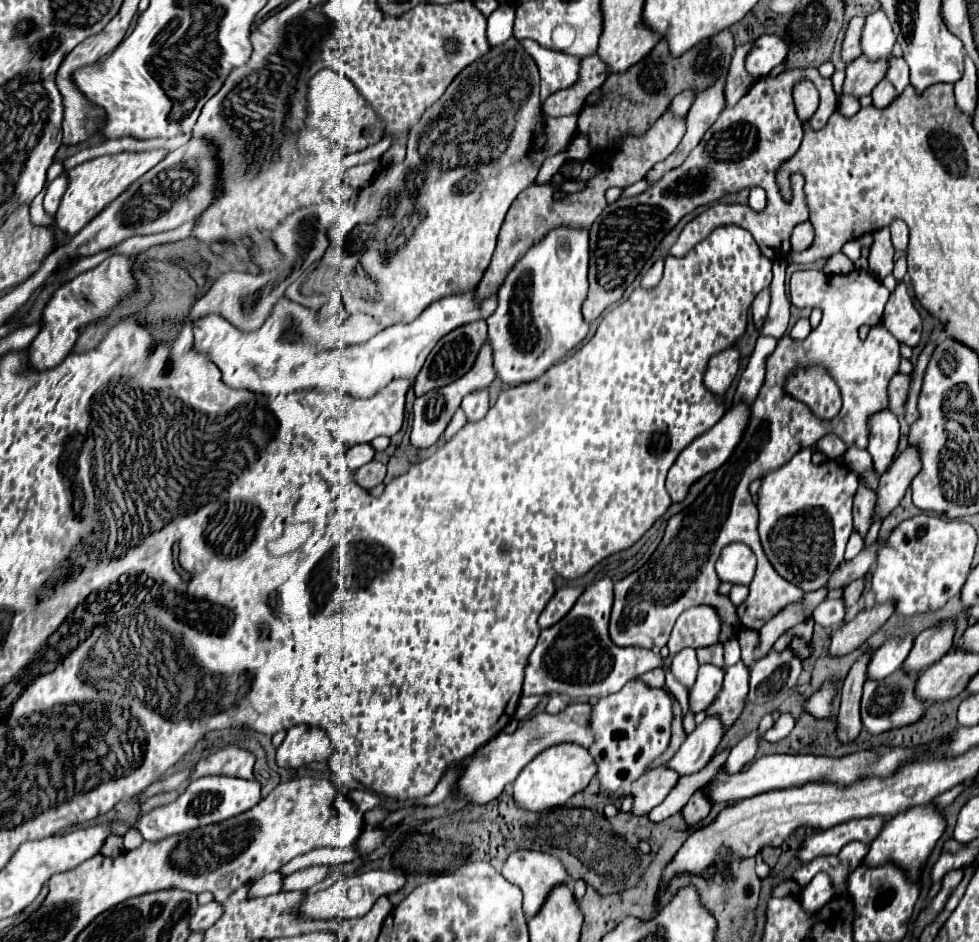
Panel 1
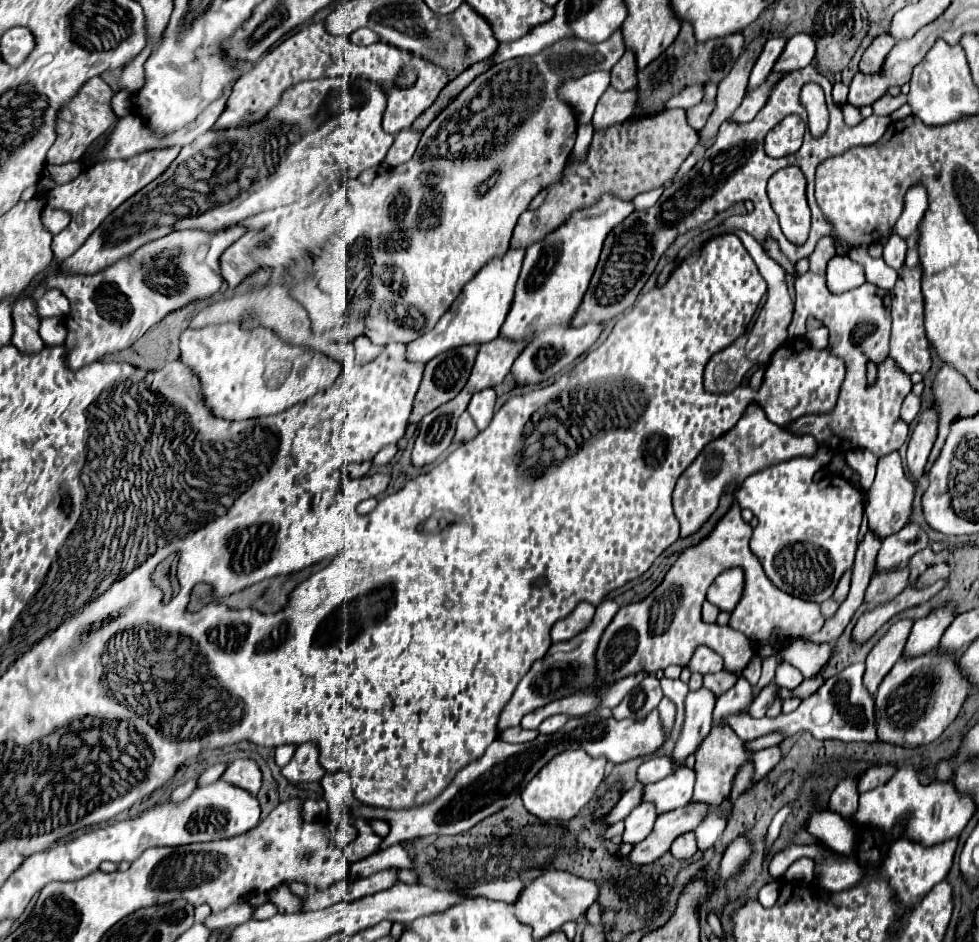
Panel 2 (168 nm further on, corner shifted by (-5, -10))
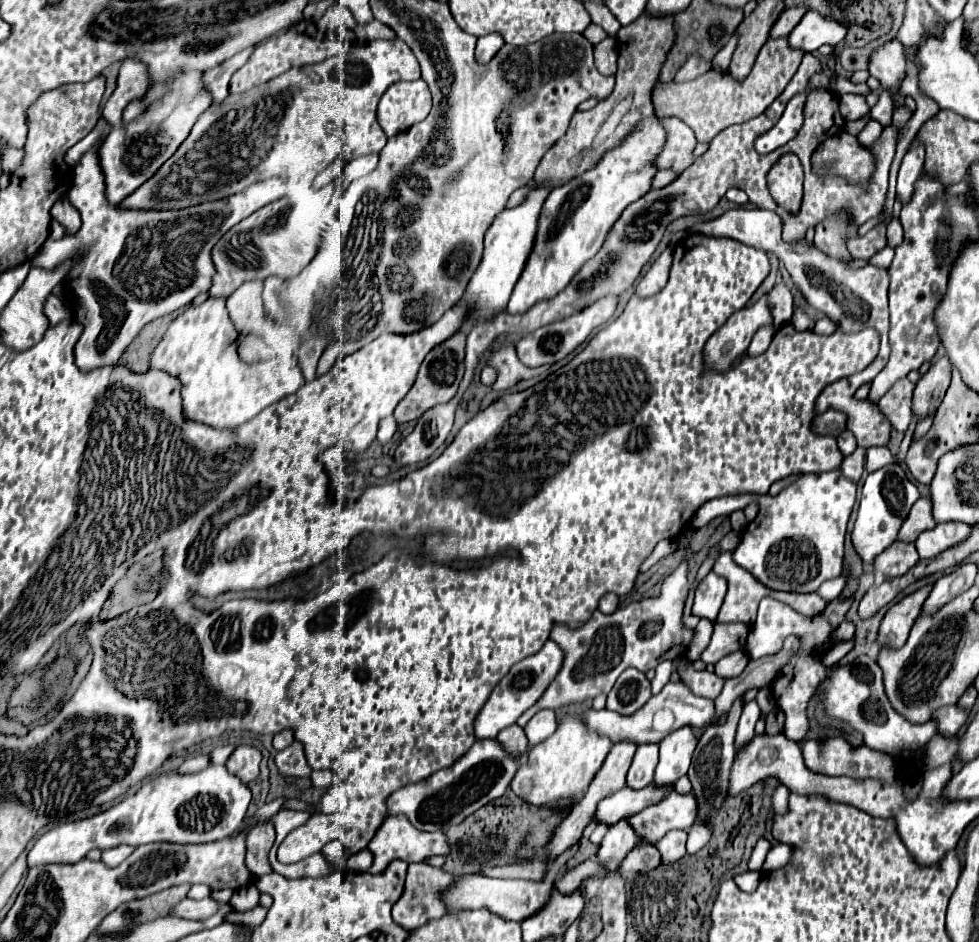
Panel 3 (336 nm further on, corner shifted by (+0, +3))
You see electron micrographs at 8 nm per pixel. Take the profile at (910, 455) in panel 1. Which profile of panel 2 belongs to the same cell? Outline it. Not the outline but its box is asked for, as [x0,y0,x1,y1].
[907,408,939,478]

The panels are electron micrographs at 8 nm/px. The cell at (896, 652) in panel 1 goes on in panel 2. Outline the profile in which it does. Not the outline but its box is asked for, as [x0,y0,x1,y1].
[905,606,955,658]

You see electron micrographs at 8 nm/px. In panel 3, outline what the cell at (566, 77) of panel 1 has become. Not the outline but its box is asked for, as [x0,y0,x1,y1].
[594,37,618,75]

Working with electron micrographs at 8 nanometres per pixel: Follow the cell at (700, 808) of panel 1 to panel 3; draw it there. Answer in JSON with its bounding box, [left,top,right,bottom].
[658,829,686,863]

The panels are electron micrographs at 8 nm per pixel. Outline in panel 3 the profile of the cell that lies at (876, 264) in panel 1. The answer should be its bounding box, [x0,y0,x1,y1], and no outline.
[888,219,904,247]

